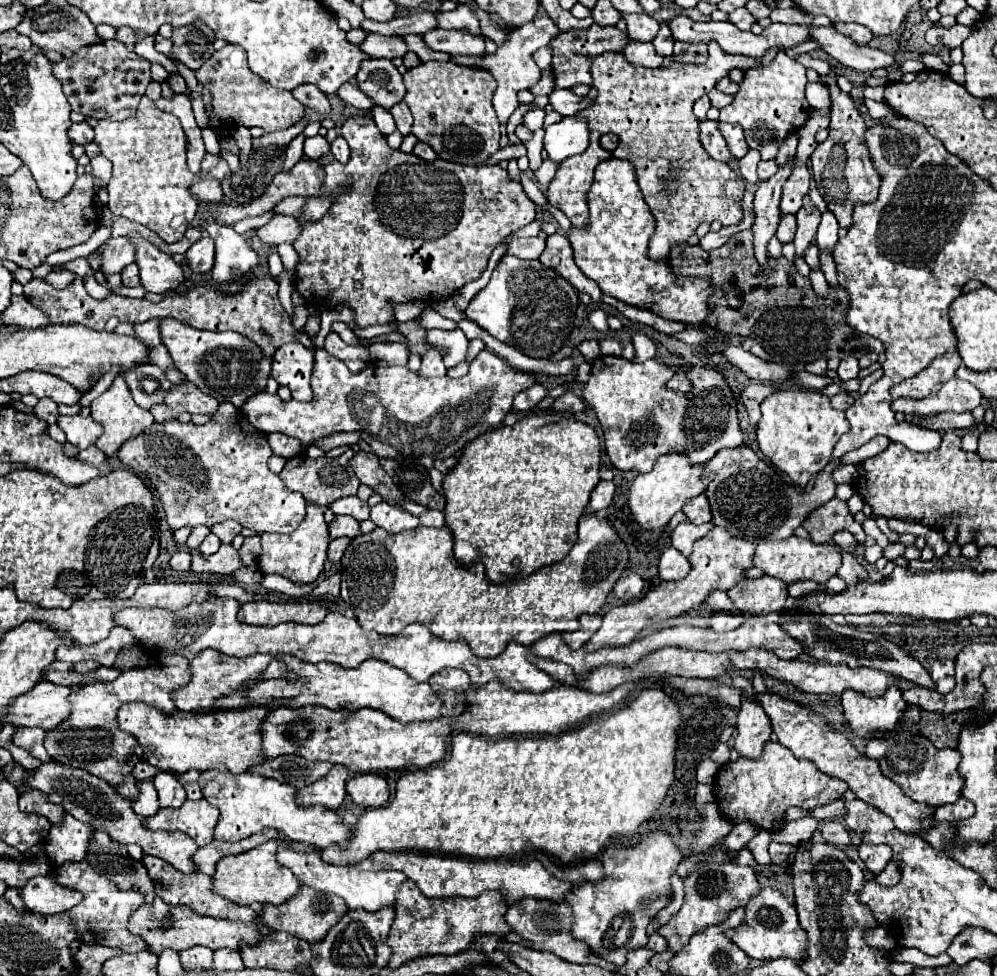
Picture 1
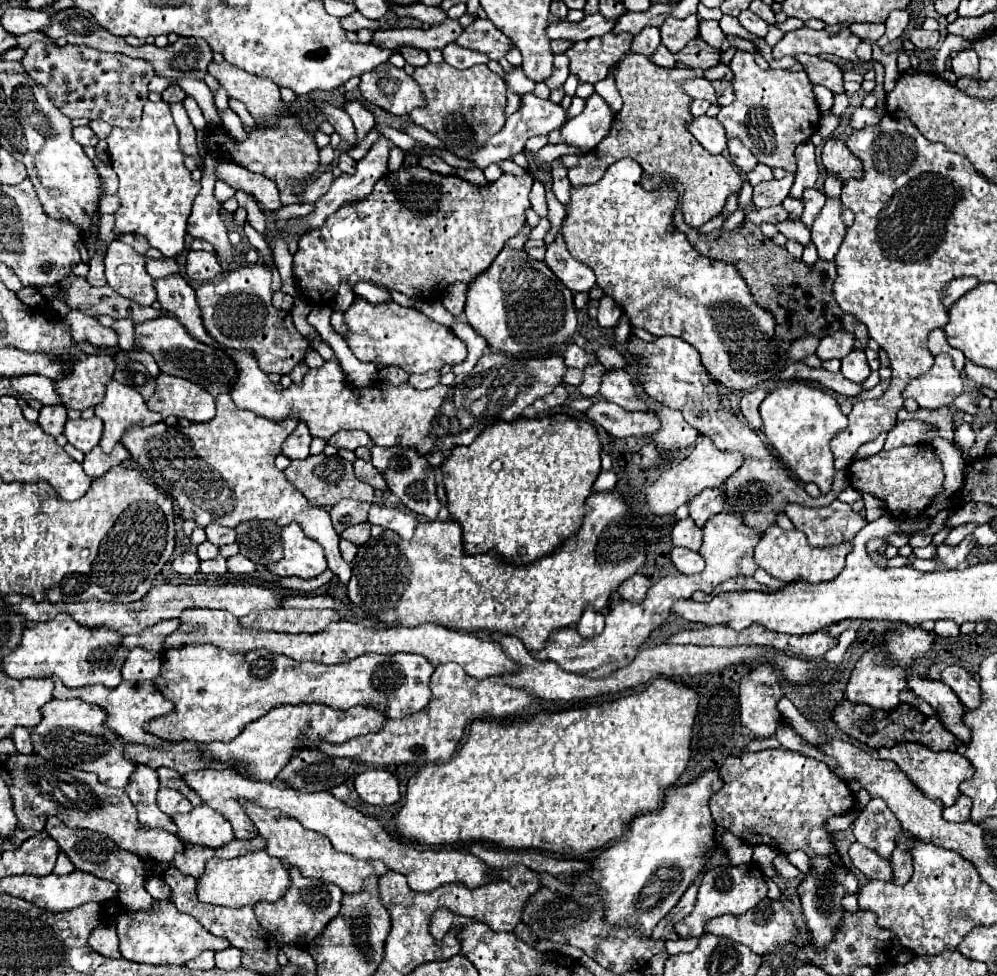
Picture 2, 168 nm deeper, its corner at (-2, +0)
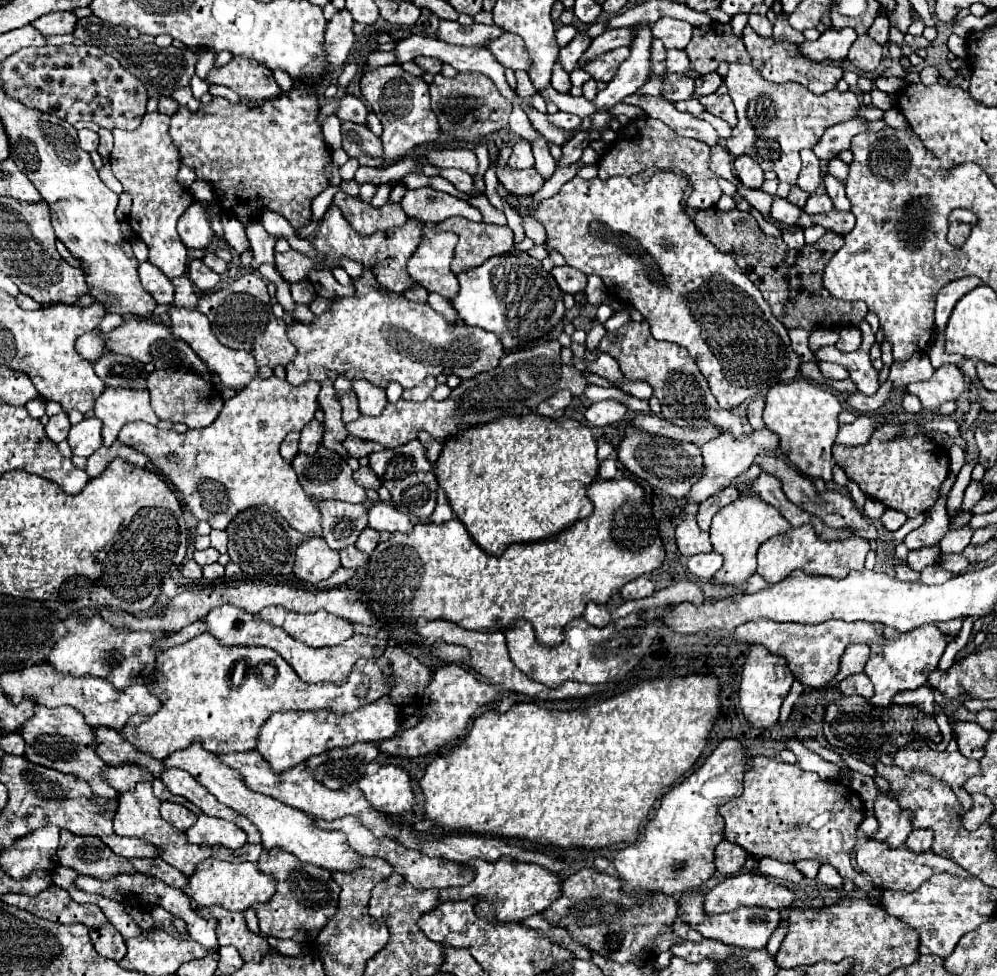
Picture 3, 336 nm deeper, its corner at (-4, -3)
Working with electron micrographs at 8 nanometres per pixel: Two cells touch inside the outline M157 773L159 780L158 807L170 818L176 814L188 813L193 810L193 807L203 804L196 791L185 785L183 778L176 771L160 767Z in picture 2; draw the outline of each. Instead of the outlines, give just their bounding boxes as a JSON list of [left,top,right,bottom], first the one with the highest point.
[[157,767,203,807],[157,787,193,818]]

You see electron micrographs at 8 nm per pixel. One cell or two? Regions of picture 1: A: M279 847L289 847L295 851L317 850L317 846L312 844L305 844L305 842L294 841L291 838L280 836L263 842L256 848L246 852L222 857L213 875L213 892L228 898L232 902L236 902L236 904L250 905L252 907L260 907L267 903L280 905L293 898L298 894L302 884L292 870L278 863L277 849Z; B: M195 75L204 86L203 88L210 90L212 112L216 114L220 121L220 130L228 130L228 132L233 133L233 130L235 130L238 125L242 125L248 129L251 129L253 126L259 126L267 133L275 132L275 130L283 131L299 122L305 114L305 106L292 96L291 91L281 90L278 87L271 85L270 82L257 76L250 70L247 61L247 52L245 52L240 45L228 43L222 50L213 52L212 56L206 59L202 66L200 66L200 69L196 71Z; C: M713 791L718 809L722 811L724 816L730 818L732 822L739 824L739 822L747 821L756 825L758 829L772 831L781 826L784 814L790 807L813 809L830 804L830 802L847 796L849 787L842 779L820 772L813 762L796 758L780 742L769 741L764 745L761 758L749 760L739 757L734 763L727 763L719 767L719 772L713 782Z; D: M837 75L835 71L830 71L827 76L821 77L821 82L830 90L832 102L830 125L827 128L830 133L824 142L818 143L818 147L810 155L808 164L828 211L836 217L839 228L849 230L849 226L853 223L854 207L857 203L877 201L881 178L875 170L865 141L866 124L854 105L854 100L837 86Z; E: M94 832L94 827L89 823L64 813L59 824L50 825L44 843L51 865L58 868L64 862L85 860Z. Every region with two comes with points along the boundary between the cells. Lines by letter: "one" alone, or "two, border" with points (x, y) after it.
A: one
B: one
C: one
D: one
E: one

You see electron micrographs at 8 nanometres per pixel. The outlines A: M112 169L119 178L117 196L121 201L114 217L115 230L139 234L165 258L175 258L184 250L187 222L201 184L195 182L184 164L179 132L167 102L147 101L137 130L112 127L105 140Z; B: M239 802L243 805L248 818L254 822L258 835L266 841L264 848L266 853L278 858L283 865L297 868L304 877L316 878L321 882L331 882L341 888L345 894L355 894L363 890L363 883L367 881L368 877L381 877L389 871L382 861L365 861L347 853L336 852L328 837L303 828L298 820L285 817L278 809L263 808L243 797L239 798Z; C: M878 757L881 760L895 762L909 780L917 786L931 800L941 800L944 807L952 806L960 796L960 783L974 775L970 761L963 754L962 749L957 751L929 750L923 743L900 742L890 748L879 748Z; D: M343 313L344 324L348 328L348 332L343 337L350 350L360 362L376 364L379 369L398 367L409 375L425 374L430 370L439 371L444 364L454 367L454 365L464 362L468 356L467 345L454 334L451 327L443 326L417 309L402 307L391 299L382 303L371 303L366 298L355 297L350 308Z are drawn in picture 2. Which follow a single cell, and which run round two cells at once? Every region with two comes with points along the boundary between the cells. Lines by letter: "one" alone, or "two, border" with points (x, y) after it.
A: one
B: one
C: one
D: one

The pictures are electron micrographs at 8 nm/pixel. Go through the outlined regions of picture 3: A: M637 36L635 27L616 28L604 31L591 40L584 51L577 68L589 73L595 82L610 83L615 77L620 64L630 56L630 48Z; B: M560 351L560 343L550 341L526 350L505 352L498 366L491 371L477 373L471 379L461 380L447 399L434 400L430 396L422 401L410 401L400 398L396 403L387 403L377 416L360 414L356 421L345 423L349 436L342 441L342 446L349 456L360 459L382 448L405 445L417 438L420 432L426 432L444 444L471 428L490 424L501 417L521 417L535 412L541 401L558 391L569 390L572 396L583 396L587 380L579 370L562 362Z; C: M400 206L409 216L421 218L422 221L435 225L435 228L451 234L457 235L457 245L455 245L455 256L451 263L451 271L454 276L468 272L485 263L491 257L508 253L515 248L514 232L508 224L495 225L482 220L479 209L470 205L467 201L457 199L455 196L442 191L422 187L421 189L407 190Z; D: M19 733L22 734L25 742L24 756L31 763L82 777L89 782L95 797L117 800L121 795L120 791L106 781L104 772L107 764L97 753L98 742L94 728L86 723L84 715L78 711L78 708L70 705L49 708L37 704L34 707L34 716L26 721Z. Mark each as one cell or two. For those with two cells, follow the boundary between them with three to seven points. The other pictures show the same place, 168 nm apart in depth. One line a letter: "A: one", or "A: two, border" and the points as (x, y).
A: two, border (628, 46), (617, 46), (611, 50), (598, 53), (589, 60), (586, 60), (581, 67)
B: two, border (349, 436), (353, 435), (366, 440), (374, 440), (383, 447)
C: two, border (481, 220), (472, 220), (455, 215), (432, 223)
D: one

